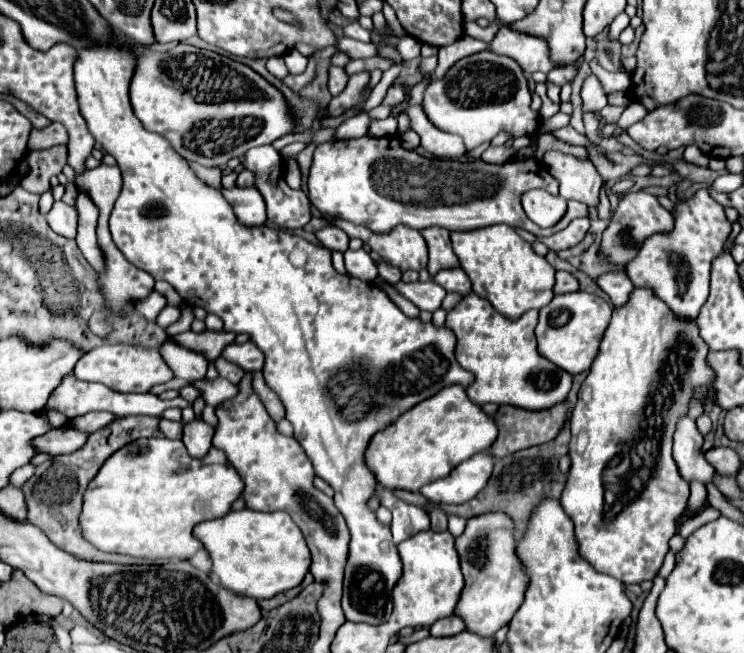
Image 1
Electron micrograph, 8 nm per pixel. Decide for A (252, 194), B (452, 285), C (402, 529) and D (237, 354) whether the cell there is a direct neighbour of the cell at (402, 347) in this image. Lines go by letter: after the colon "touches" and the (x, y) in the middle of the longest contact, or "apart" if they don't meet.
A: touches (235, 214)
B: apart
C: touches (392, 535)
D: touches (261, 351)

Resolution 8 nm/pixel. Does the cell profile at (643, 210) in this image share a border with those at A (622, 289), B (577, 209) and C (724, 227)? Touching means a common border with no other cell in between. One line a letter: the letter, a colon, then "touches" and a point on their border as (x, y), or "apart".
A: touches (616, 266)
B: apart
C: touches (648, 238)

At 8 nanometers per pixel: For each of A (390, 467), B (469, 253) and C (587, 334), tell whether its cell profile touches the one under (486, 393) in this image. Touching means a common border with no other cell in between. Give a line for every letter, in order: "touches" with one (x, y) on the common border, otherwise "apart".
A: touches (471, 399)
B: touches (498, 311)
C: touches (542, 355)

